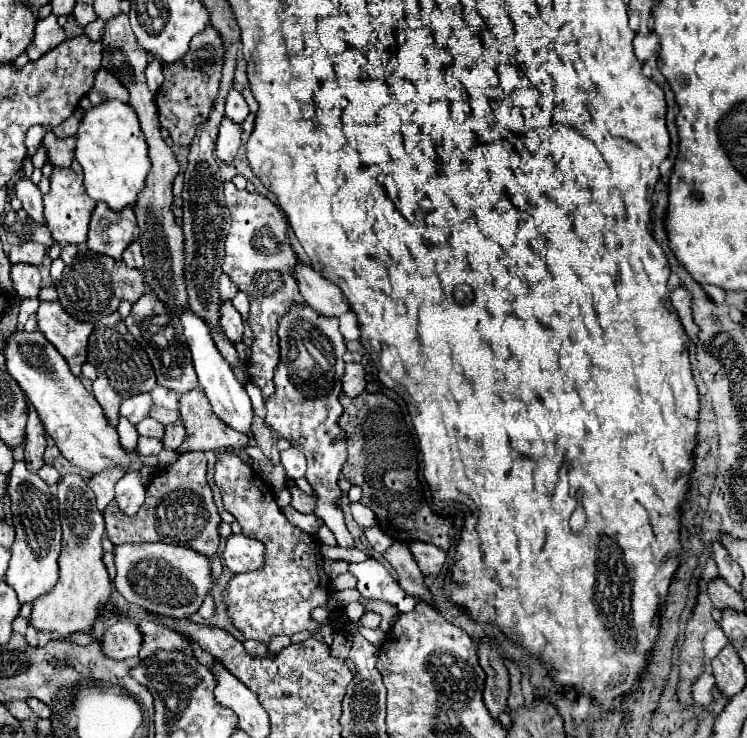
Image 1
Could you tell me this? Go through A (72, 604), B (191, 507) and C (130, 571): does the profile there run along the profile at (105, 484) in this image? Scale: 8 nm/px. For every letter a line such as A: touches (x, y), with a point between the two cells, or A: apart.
A: touches (94, 496)
B: touches (108, 503)
C: apart

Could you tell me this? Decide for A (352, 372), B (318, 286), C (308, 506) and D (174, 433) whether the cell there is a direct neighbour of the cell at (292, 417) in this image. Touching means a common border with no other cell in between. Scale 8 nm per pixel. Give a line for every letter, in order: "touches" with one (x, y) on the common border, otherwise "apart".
A: touches (342, 375)
B: touches (319, 313)
C: touches (316, 502)
D: apart

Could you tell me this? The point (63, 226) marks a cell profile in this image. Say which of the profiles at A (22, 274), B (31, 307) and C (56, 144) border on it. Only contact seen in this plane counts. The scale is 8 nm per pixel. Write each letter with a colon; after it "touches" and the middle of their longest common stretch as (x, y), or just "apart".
A: apart
B: apart
C: touches (62, 167)

